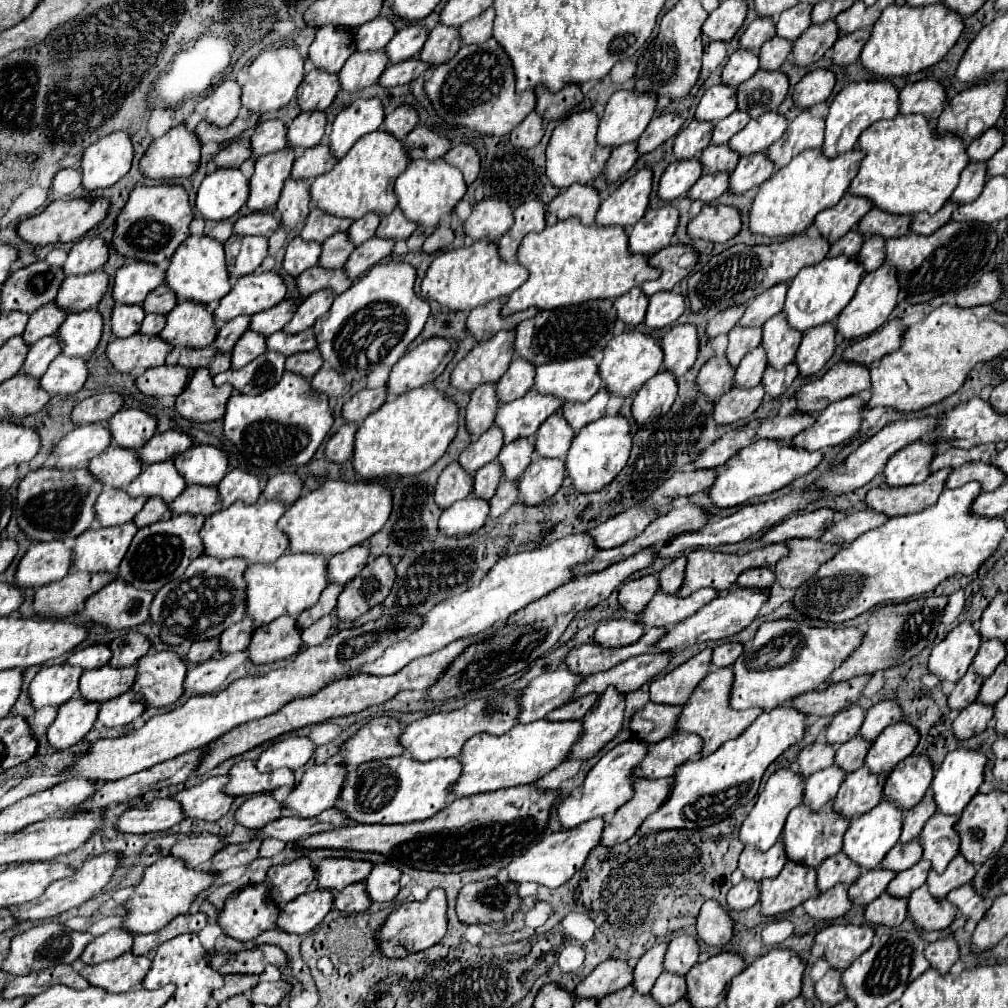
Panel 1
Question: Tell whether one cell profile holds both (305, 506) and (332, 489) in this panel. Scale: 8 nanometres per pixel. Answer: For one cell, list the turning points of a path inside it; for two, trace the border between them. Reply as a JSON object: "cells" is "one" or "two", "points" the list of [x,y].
{"cells":"one","points":[[317,496]]}

